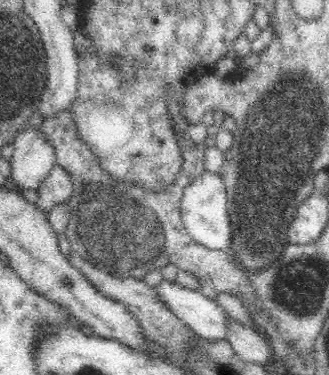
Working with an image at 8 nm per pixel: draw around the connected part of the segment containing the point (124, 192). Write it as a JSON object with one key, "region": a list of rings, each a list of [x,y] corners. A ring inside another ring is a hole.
{"region":[[[68,109],[60,111],[59,114],[45,119],[39,127],[39,134],[47,136],[49,144],[53,144],[53,148],[55,148],[55,154],[57,154],[56,163],[65,168],[69,172],[69,176],[71,176],[72,194],[69,201],[67,201],[70,209],[70,218],[64,233],[69,240],[71,252],[79,255],[79,257],[82,257],[82,259],[85,259],[89,264],[97,267],[97,269],[117,278],[133,277],[134,279],[142,280],[148,272],[161,270],[167,265],[175,265],[180,271],[191,273],[199,280],[211,278],[215,285],[216,293],[228,293],[237,296],[241,301],[253,303],[253,299],[255,299],[253,288],[249,286],[249,280],[247,280],[244,271],[233,266],[233,263],[228,259],[228,252],[211,251],[209,248],[193,241],[181,219],[181,197],[183,197],[185,187],[206,171],[204,150],[197,146],[190,150],[185,150],[180,133],[175,129],[173,123],[173,132],[177,136],[177,142],[179,142],[179,148],[181,148],[181,156],[183,156],[181,171],[179,171],[175,183],[165,187],[165,191],[145,191],[138,185],[127,185],[121,181],[115,182],[108,173],[101,169],[96,155],[84,144],[84,140],[80,138],[72,117],[72,111]]]}

